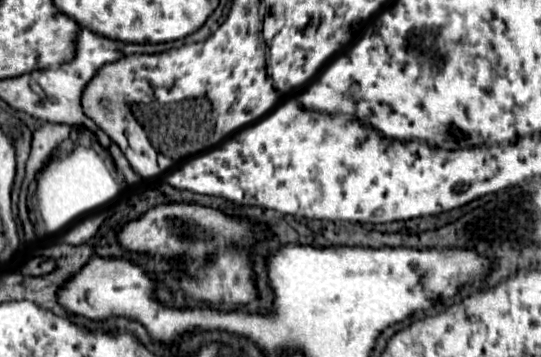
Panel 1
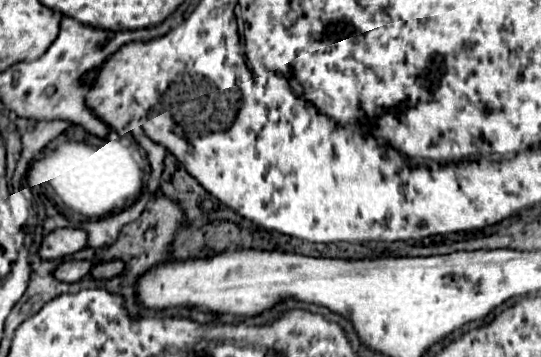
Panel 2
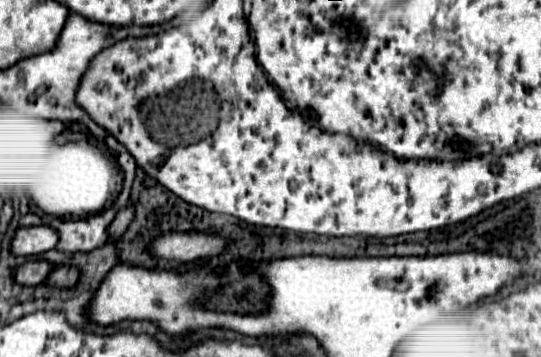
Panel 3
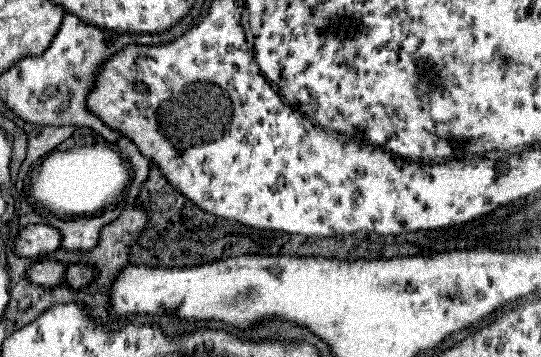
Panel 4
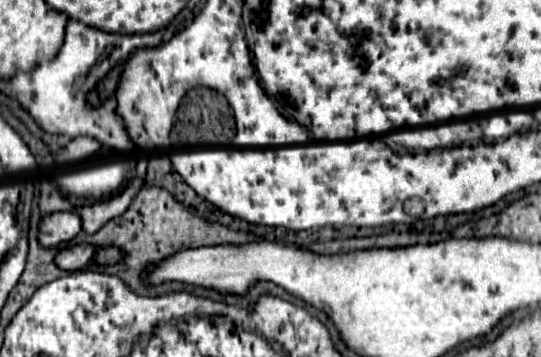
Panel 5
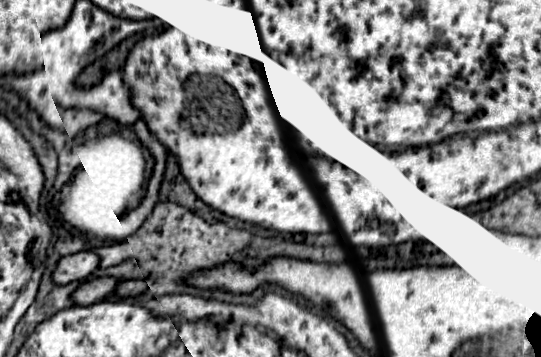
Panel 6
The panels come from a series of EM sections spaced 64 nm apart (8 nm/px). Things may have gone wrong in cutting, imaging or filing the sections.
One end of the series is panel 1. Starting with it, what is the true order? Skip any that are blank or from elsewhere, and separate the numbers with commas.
1, 3, 4, 2, 5, 6

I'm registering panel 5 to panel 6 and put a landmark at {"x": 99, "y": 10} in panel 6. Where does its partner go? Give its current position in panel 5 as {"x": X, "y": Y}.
{"x": 93, "y": 30}

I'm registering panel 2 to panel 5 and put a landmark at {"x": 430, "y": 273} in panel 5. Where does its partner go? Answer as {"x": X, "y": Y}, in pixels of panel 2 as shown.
{"x": 441, "y": 276}

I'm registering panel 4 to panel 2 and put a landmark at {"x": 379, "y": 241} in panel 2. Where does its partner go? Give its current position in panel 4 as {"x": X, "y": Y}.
{"x": 373, "y": 235}

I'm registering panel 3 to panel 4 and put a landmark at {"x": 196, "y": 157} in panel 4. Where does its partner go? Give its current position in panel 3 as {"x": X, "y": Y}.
{"x": 185, "y": 158}

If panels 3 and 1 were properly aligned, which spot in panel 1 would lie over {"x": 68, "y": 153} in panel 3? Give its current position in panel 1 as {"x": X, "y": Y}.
{"x": 81, "y": 161}

